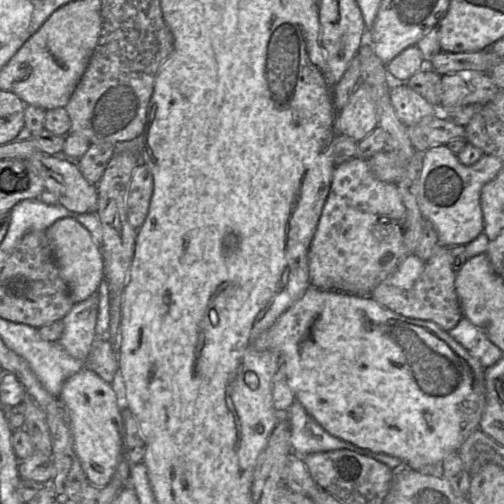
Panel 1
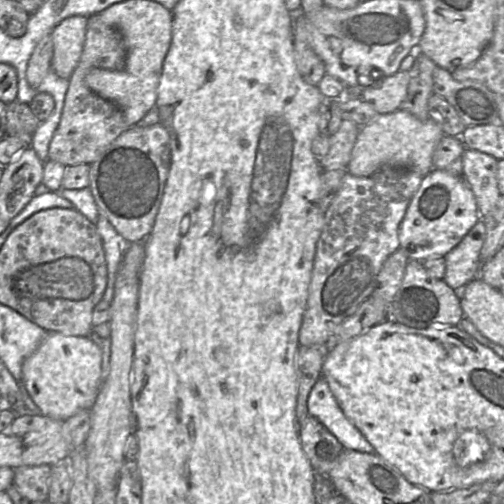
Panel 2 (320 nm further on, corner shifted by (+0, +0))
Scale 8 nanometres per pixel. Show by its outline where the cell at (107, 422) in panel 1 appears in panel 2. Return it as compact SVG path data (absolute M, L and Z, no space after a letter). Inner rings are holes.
M48 332L22 365L26 389L44 415L65 421L82 410L90 410L102 385L102 349L87 336Z

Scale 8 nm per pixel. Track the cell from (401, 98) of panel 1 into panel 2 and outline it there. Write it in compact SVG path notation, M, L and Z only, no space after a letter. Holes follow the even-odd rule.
M408 71L384 77L372 86L362 89L361 98L378 114L388 114L400 109L408 92L410 76Z

